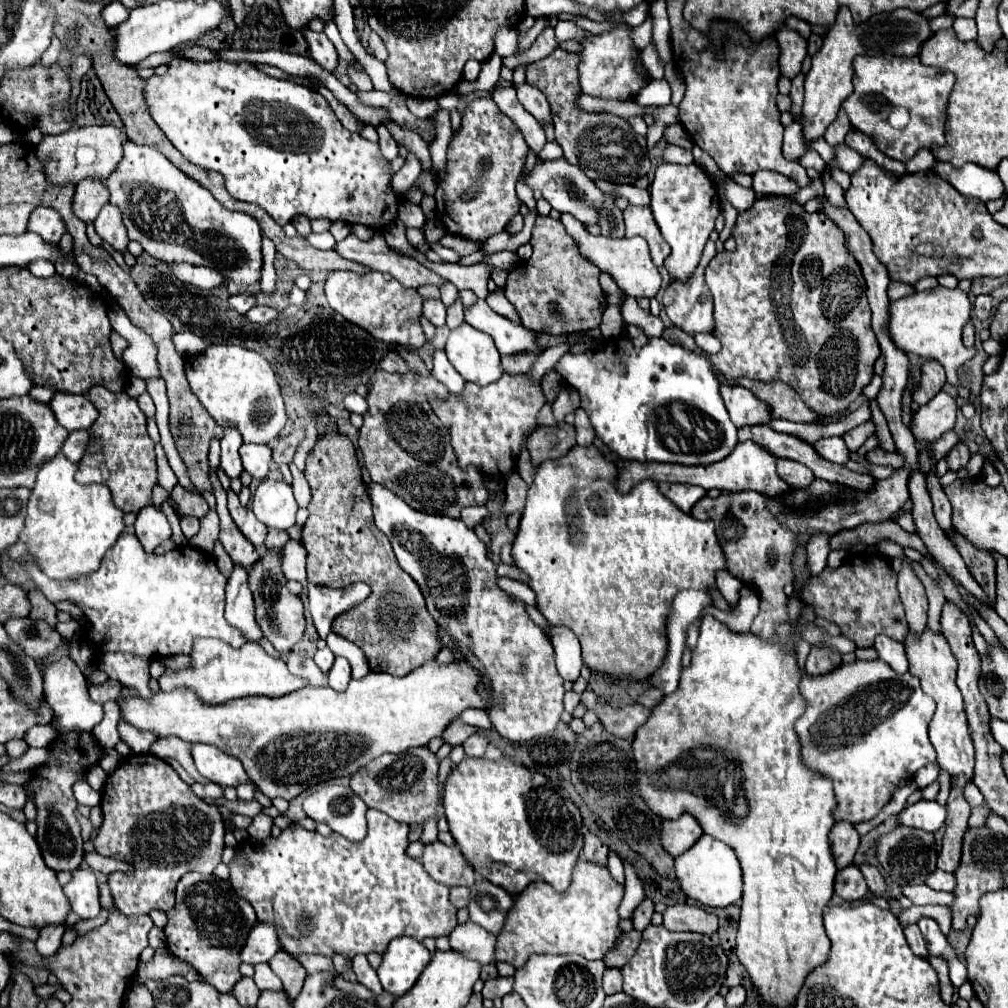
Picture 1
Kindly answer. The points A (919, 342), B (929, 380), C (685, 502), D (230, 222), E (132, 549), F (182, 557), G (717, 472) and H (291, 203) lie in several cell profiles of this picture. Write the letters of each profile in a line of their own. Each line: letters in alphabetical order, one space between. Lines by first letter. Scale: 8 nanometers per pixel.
A
B
C
D
E F
G
H

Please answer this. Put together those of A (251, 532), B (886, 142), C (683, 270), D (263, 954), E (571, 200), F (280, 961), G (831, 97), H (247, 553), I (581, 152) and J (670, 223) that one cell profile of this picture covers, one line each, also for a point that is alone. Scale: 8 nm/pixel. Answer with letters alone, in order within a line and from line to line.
A
B
C J
D
E
F
G
H
I

